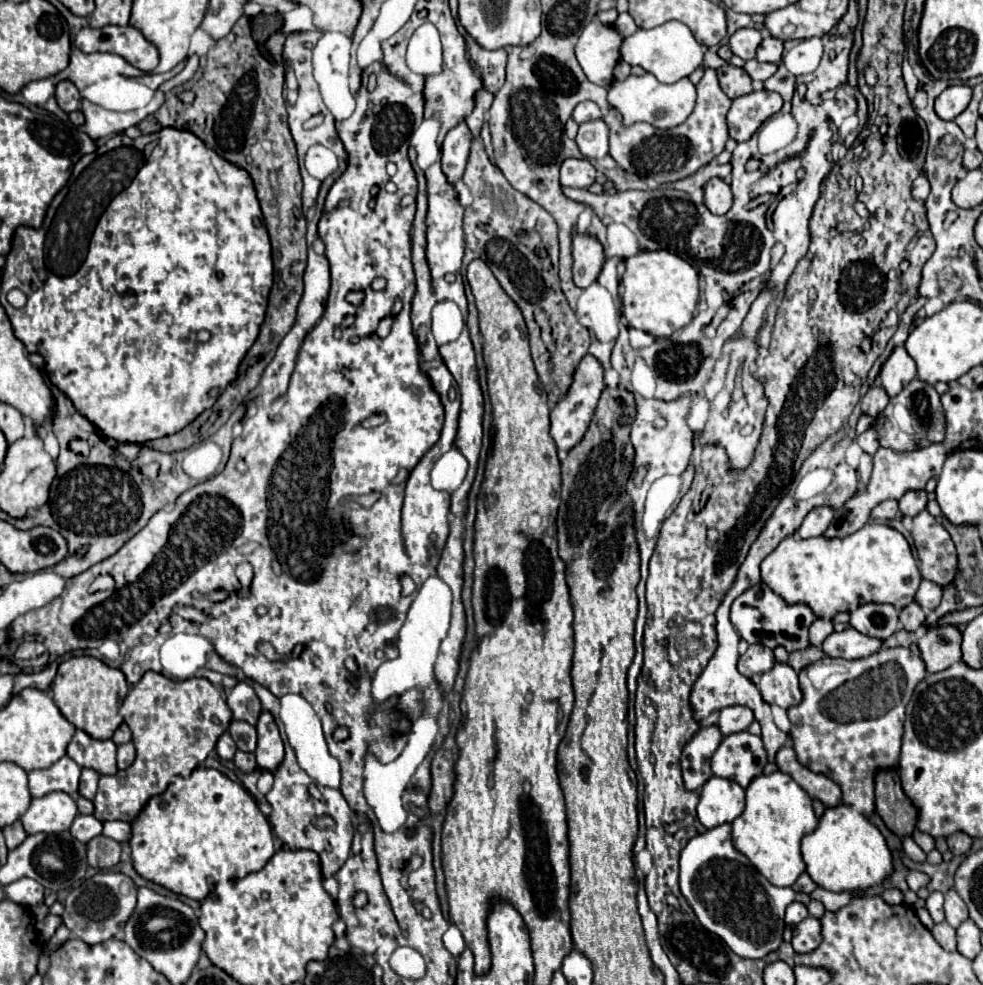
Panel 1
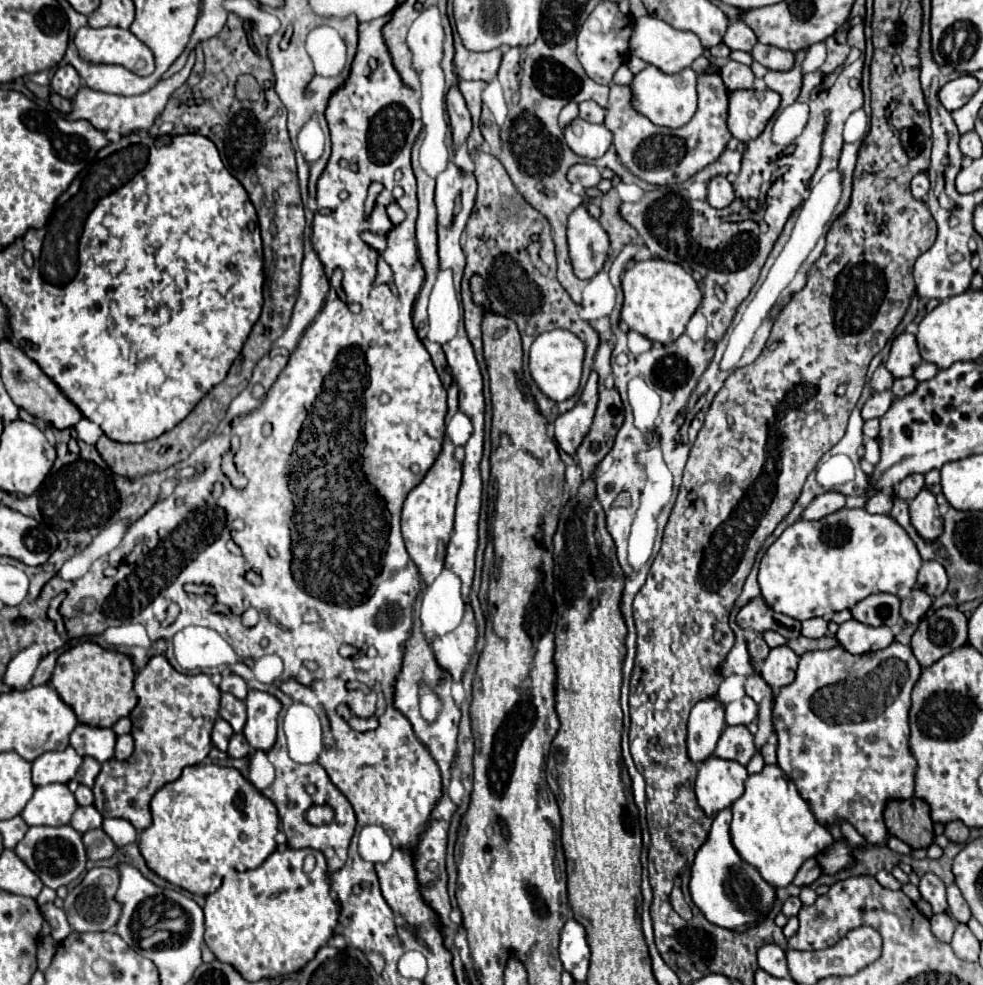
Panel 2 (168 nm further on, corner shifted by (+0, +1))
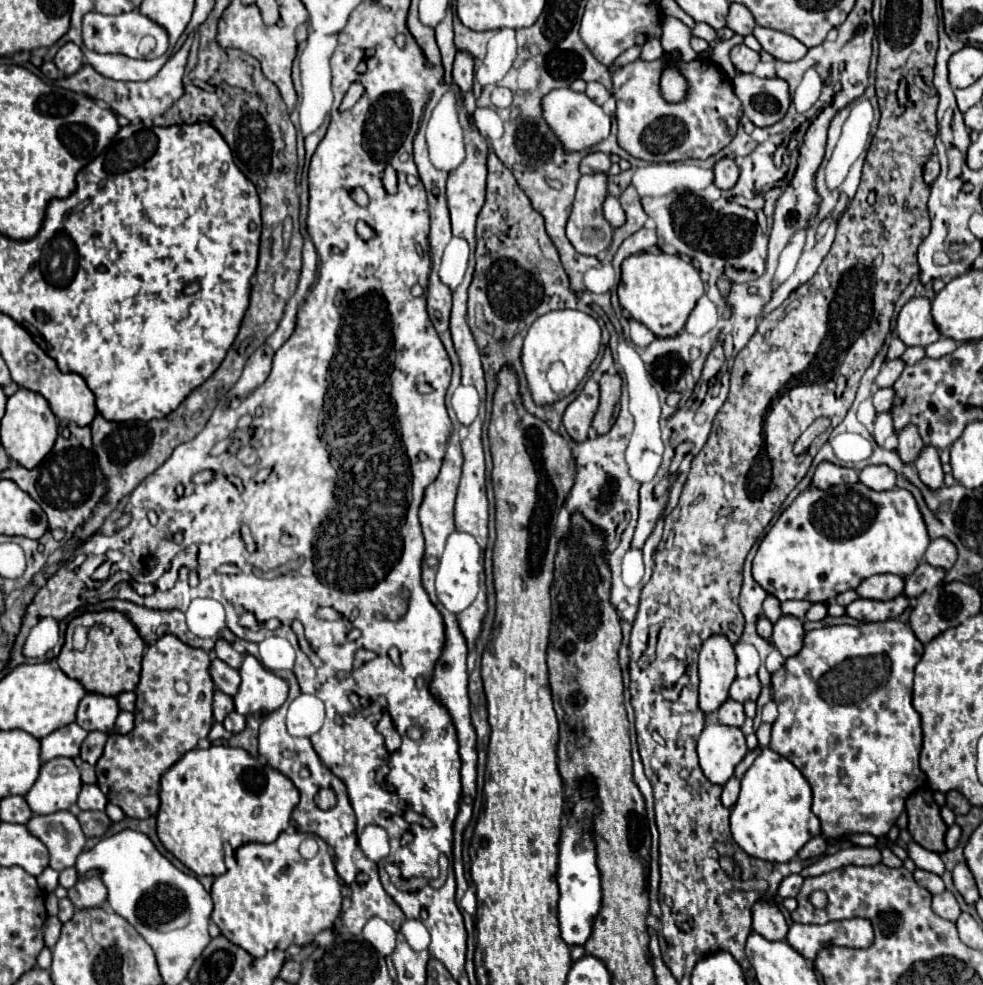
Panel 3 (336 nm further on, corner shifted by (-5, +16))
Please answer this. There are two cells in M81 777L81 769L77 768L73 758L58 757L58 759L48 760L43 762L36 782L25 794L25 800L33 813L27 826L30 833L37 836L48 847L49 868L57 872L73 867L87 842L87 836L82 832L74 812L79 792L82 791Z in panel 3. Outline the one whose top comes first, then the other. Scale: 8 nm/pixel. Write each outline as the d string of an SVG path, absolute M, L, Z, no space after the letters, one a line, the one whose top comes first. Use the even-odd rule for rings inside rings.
M58 757L58 759L43 762L40 773L32 788L25 794L33 815L47 815L58 811L71 811L76 808L79 792L82 790L81 769L77 768L73 758Z
M74 810L58 811L47 815L33 815L27 823L30 833L37 836L48 847L49 868L60 872L65 868L73 867L77 856L84 851L87 836L82 832Z

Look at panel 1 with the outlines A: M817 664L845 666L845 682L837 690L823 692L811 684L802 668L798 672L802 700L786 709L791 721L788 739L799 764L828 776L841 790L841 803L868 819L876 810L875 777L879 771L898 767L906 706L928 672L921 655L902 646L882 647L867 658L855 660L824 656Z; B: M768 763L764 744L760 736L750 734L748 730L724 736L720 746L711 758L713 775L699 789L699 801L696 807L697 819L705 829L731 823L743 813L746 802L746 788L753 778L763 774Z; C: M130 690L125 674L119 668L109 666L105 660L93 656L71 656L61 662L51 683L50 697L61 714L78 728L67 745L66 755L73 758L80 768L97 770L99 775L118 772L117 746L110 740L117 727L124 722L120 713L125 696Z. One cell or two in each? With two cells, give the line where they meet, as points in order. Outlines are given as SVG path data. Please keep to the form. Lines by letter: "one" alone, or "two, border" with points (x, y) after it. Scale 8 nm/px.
A: one
B: two, border (713, 775), (735, 780), (745, 789)
C: two, border (77, 729), (82, 729), (96, 739), (109, 739)

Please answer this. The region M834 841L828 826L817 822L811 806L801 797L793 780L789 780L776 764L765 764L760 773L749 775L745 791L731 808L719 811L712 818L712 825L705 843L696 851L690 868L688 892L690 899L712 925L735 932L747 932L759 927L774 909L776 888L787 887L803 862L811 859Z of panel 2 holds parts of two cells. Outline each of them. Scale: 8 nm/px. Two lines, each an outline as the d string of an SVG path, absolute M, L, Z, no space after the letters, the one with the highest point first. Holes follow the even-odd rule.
M765 764L760 773L749 775L745 791L731 805L731 843L747 863L756 867L759 874L772 887L792 884L803 862L811 859L834 841L828 826L817 822L811 806L801 797L793 780L789 780L776 764Z
M731 808L719 811L712 818L712 825L705 843L696 851L690 868L688 892L690 899L712 925L735 932L747 932L759 927L770 911L774 909L777 897L776 887L772 887L759 874L756 867L747 863L737 853L731 843Z

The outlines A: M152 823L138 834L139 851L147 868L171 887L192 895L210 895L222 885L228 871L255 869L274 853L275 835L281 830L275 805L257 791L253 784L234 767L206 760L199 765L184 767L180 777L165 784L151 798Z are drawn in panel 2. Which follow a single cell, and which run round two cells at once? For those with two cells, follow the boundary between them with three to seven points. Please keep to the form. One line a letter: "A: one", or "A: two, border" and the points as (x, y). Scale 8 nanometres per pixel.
A: one

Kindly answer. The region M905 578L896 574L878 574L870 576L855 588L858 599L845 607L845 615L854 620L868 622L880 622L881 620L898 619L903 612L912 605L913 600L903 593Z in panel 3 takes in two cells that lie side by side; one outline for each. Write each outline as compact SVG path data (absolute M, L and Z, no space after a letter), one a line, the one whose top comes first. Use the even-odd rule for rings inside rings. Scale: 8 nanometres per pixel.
M878 574L870 576L855 588L861 598L870 600L893 600L903 594L905 578L896 574Z
M903 593L893 600L870 600L858 597L845 607L845 615L854 620L880 622L881 620L898 619L912 605L913 600Z

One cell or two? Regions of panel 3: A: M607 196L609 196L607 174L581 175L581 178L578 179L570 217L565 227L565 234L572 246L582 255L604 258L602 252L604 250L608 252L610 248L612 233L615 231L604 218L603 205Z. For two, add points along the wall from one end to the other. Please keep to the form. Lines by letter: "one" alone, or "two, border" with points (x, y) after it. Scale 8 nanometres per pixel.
A: one

